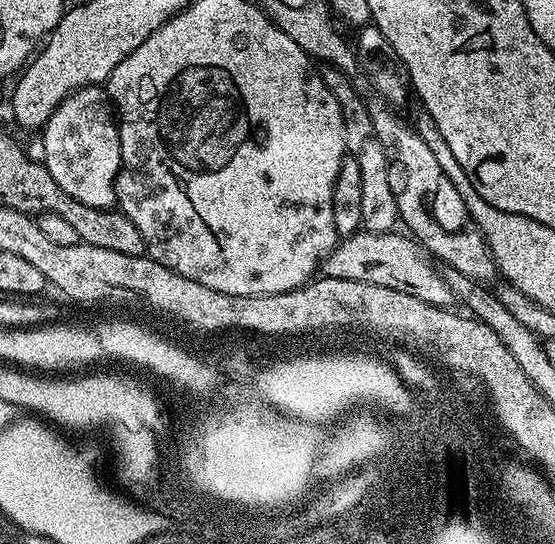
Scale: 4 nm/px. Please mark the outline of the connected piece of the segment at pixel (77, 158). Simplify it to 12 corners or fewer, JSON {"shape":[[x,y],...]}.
{"shape":[[104,88],[63,99],[43,127],[51,179],[117,205],[121,131]]}

